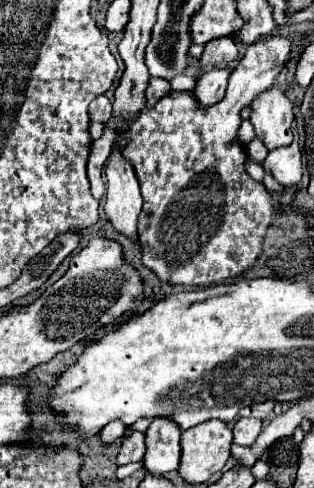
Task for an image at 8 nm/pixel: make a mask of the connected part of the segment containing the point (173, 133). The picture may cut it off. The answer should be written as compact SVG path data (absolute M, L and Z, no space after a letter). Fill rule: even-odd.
M271 35L251 43L237 69L229 75L229 87L223 101L203 109L195 105L193 93L171 91L155 107L145 107L131 123L131 131L127 129L123 133L125 139L131 139L123 147L123 157L133 163L143 195L143 209L137 221L145 257L143 263L151 267L161 281L179 285L223 283L241 275L261 255L261 241L273 223L275 211L267 189L245 173L245 147L237 139L237 129L241 125L239 113L257 97L257 93L273 85L275 77L289 61L289 51L291 37L283 35Z

